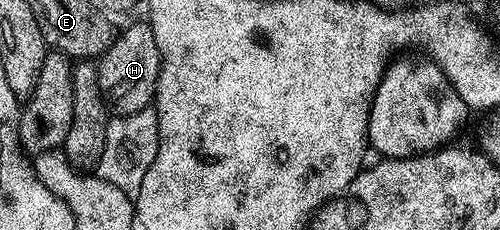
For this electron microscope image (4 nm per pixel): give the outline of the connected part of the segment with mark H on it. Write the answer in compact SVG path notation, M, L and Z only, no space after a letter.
M146 21L118 31L117 37L98 59L99 83L103 101L116 115L132 114L148 109L155 101L155 89L159 84L163 56L157 48L150 25Z

